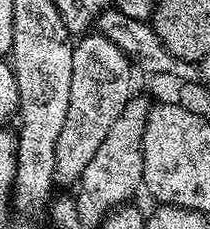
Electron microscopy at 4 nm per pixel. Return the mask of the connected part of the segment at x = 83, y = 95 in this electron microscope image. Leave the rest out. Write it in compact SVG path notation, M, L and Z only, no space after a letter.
M96 31L82 36L74 44L73 53L71 97L63 129L59 132L58 142L55 143L53 173L54 182L58 186L70 187L80 182L87 163L91 163L95 151L99 151L99 143L103 143L103 138L107 136L107 131L111 131L115 119L119 119L123 107L127 107L134 92L133 73L135 74L129 56L115 43L111 43L111 39Z

